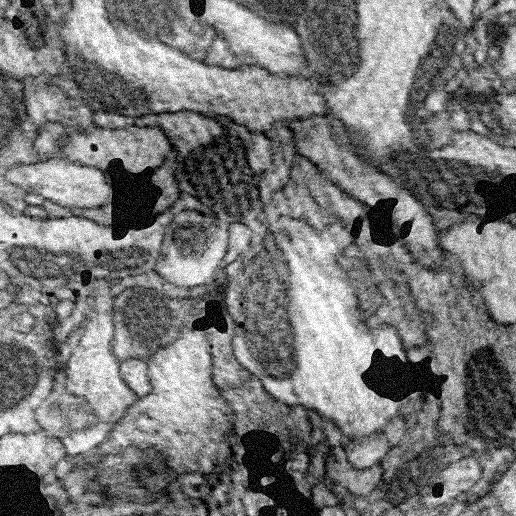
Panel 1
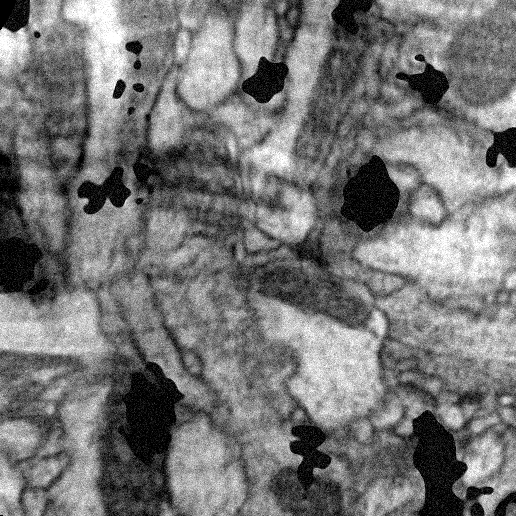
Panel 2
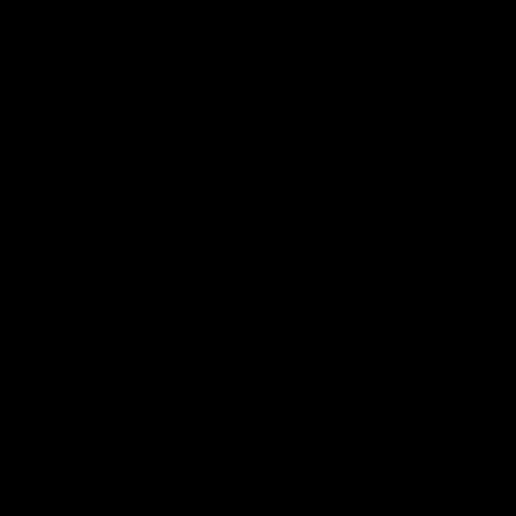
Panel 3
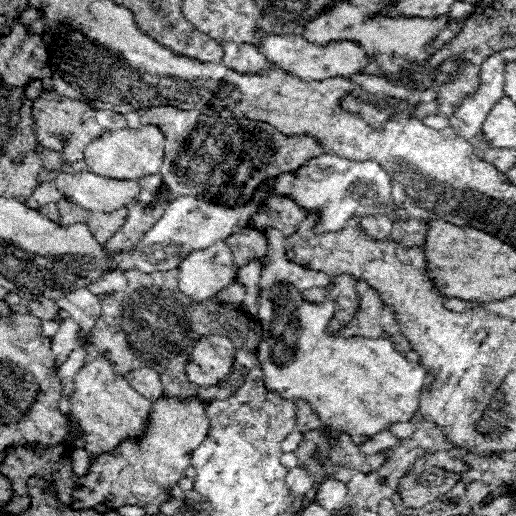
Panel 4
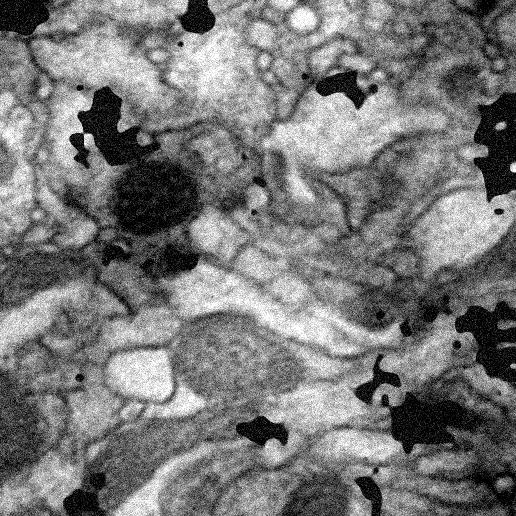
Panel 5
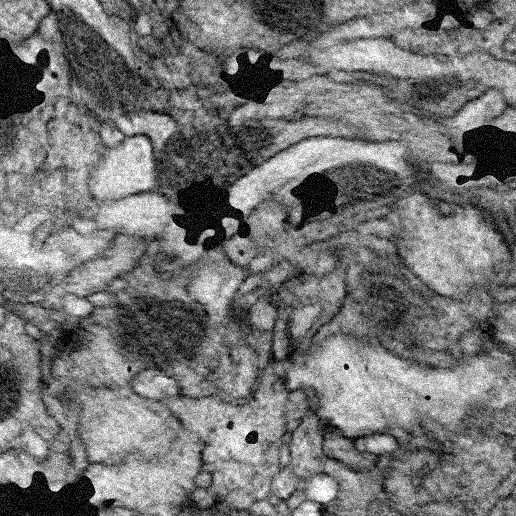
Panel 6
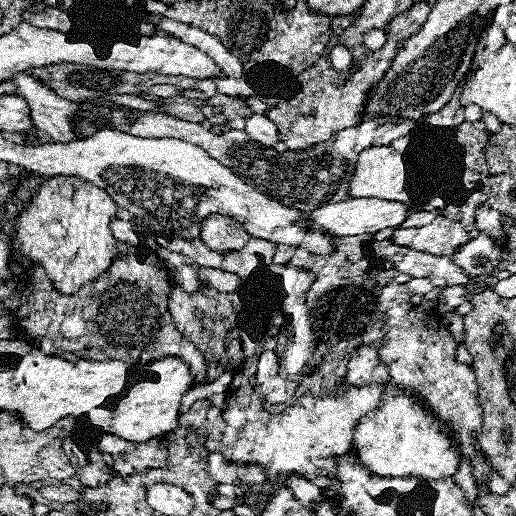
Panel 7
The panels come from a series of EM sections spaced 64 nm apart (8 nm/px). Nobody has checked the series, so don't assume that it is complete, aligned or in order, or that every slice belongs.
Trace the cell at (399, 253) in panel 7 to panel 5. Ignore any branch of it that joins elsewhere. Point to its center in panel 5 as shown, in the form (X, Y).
(130, 281)

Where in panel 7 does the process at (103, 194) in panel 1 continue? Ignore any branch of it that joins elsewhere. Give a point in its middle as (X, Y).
(354, 217)

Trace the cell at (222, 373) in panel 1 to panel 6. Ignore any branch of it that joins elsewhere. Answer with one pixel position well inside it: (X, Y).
(166, 332)

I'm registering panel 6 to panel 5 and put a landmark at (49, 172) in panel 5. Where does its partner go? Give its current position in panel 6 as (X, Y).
(56, 367)

